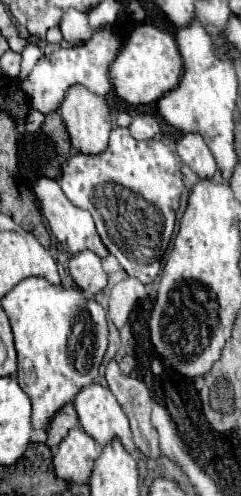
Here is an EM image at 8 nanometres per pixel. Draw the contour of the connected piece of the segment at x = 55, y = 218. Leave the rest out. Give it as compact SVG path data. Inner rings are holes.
M38 178L36 180L36 186L34 186L34 192L40 200L40 208L42 208L42 214L44 218L48 220L48 226L52 230L52 234L56 236L56 240L62 244L62 248L68 252L68 254L78 254L82 250L90 250L94 254L98 254L100 258L106 258L108 256L108 250L106 246L102 244L98 232L96 232L96 226L94 226L94 220L92 216L82 210L82 208L76 208L62 192L62 188L58 186L56 180L50 180L50 178Z

